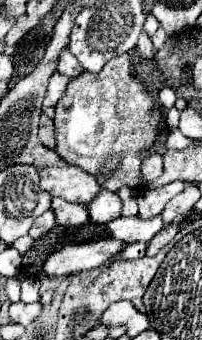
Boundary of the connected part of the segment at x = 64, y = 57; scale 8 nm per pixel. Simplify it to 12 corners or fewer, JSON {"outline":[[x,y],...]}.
{"outline":[[64,49],[58,57],[58,73],[76,77],[84,69],[76,57]]}

